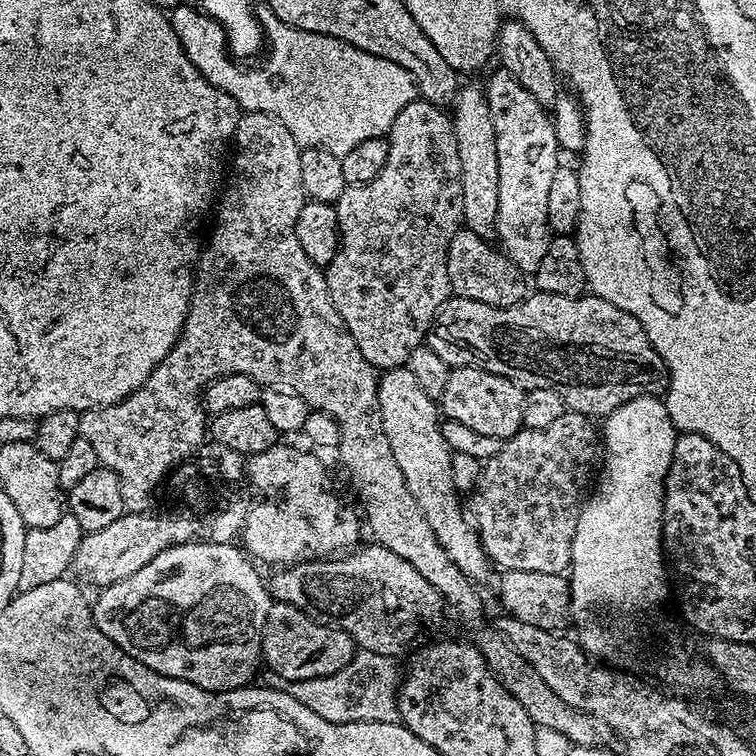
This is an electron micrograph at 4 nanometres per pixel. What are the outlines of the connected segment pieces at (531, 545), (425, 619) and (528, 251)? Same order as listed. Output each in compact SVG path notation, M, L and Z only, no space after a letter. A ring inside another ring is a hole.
M565 411L564 416L546 430L523 427L518 435L503 441L498 454L491 456L479 469L479 480L474 488L476 492L480 491L481 498L488 504L474 505L471 519L479 547L484 549L485 557L495 567L497 564L498 569L554 575L569 571L574 530L578 530L578 518L593 487L592 467L595 464L597 467L602 456L602 440L597 425L595 428L592 424L595 423L587 416Z
M366 544L349 551L343 558L312 558L307 562L297 562L283 570L273 571L276 573L272 580L270 578L270 591L279 603L292 604L320 624L342 630L363 651L400 658L419 638L423 628L428 628L443 618L446 605L442 594L438 594L438 590L434 590L434 586L430 586L430 582L426 582L426 578L422 578L422 574L418 574L418 570L414 570L410 562L406 562L406 558L398 558L394 550L386 550L386 546L381 544Z
M497 70L486 83L486 95L490 106L490 118L494 122L494 138L498 150L498 218L496 219L495 239L500 239L499 247L521 273L533 274L546 257L546 252L554 237L548 224L550 206L550 186L554 183L556 169L561 167L562 149L556 141L556 126L545 105L539 104L534 94L522 90L522 86L510 73Z

